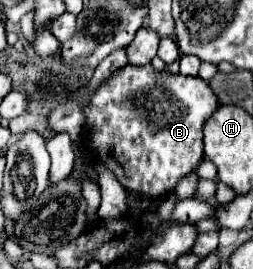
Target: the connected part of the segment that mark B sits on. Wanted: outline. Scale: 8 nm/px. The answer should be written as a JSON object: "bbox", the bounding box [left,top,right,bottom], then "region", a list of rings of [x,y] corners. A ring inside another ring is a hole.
{"bbox":[86,65,218,199],"region":[[[126,65],[118,73],[114,73],[90,99],[86,107],[86,129],[90,139],[90,149],[94,153],[94,161],[104,163],[118,181],[132,193],[152,195],[154,199],[174,191],[176,183],[192,173],[202,159],[202,127],[206,119],[218,109],[218,97],[210,89],[210,85],[200,77],[184,77],[184,75],[168,75],[166,71],[156,71],[154,67],[130,67]],[[168,97],[176,105],[168,105]]]}

